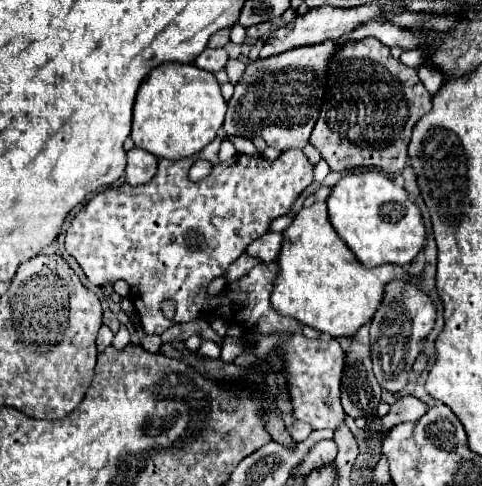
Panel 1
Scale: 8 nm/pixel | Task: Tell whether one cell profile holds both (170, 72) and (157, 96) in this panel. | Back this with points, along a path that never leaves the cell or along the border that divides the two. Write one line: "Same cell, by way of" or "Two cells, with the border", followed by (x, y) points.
Same cell, by way of (165, 79), (154, 91)

